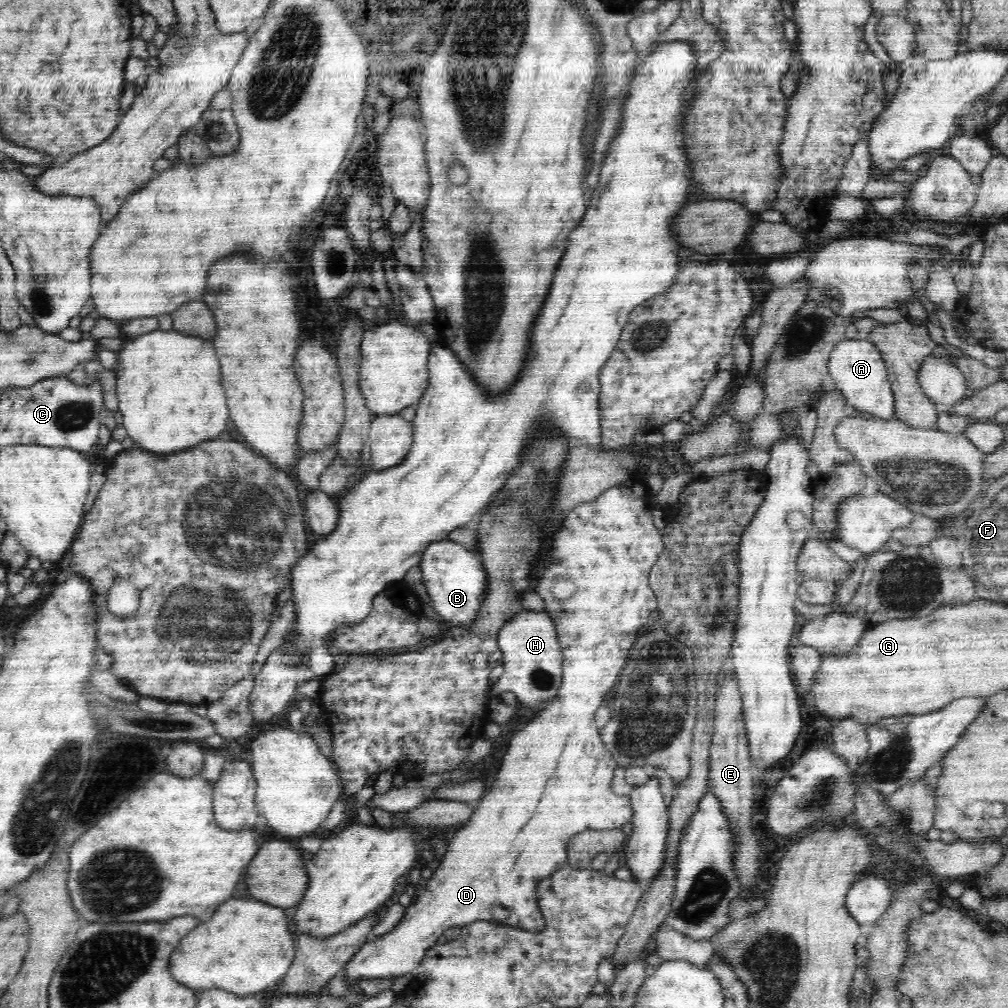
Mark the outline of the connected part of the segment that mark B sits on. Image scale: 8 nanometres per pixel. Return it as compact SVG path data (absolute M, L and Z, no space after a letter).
M446 538L428 544L418 565L434 611L452 626L472 624L488 590L488 577L479 553Z

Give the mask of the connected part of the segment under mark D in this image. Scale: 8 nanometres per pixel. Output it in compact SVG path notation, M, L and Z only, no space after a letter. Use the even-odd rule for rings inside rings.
M626 478L623 482L607 488L601 495L598 495L594 501L583 502L574 507L565 515L564 524L548 538L549 543L547 548L548 550L552 548L550 552L552 552L554 562L546 568L546 572L542 574L541 578L536 579L538 586L536 586L534 593L538 594L544 600L546 604L545 612L550 616L552 623L556 626L556 632L558 632L558 642L560 642L560 648L562 648L562 655L564 656L562 662L562 664L564 664L564 666L562 666L562 668L564 668L564 670L562 670L564 676L562 676L562 684L560 684L562 690L558 690L560 696L556 696L554 700L546 702L543 706L544 710L540 711L532 722L526 724L525 728L517 731L514 736L512 736L509 743L510 746L508 746L508 752L506 752L502 759L500 770L495 777L492 787L489 788L490 791L474 804L473 813L470 815L466 824L454 833L454 838L450 840L446 854L444 854L440 865L432 873L430 879L427 880L427 884L424 886L422 893L416 896L415 901L405 908L404 916L400 922L387 934L376 937L374 941L366 941L360 947L360 950L346 963L345 979L351 988L358 990L358 986L356 985L358 980L369 982L373 978L388 978L388 980L393 981L395 978L398 978L398 976L404 976L404 974L408 974L408 972L413 973L413 971L418 968L420 960L426 956L426 950L430 950L430 948L436 944L436 940L438 940L448 928L452 928L453 926L462 927L465 924L485 921L486 924L495 923L527 931L541 931L544 928L544 917L542 917L542 911L540 911L540 907L538 907L537 903L537 884L542 878L554 874L558 868L567 865L566 850L568 850L568 840L588 829L599 831L613 828L622 829L622 826L633 818L633 810L629 804L631 802L630 797L628 795L619 796L612 789L612 777L614 770L618 768L618 764L616 764L616 760L614 760L610 752L606 750L595 718L598 708L603 705L602 700L604 700L606 692L610 692L612 686L618 682L618 674L620 674L620 670L622 670L622 666L624 666L624 662L626 662L628 650L632 648L632 644L634 644L634 640L636 640L638 628L640 628L642 624L646 624L650 612L657 609L657 597L654 596L654 592L652 592L652 588L650 588L650 584L648 584L648 576L650 576L652 566L656 564L659 556L663 553L664 545L661 531L656 528L654 521L652 521L652 509L651 496L644 482L641 482L637 478L633 480ZM560 580L564 580L562 588L566 586L568 590L574 592L572 596L566 598L568 602L558 602L558 600L562 600L562 598L560 598L560 592L564 592L564 590L560 590ZM494 905L500 905L509 910L509 916L500 923L494 919L494 914L490 912Z

